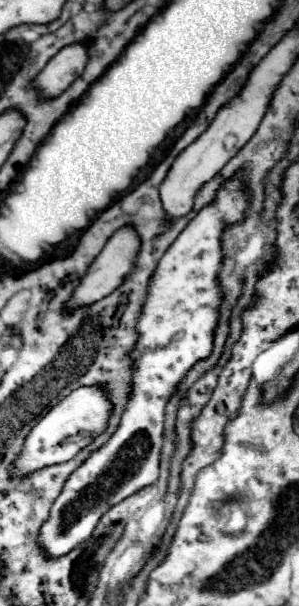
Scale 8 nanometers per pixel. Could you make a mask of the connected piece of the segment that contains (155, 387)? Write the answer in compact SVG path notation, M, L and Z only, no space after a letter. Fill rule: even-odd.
M236 171L220 185L214 201L198 211L160 259L148 283L148 299L138 321L138 347L130 353L136 365L134 391L122 415L122 423L112 439L70 475L62 495L50 509L50 519L42 525L38 537L38 543L42 543L48 555L66 555L66 551L72 551L90 537L98 519L112 505L158 481L166 403L186 373L200 359L208 359L214 349L214 331L224 299L218 283L218 273L224 263L222 231L234 223L242 223L248 217L248 209L248 177L244 171Z

